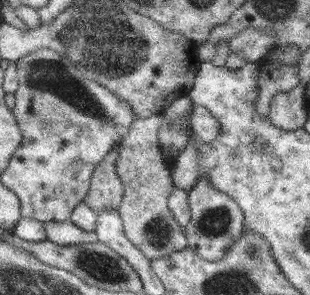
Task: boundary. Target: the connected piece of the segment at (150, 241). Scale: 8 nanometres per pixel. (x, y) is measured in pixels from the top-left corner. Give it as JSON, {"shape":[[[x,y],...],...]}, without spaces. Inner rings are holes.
{"shape":[[[159,115],[135,119],[129,125],[125,139],[119,144],[115,172],[123,183],[124,195],[118,211],[126,237],[150,260],[163,258],[188,246],[183,227],[174,219],[169,208],[169,195],[174,184],[158,141],[159,128],[165,119]]]}

